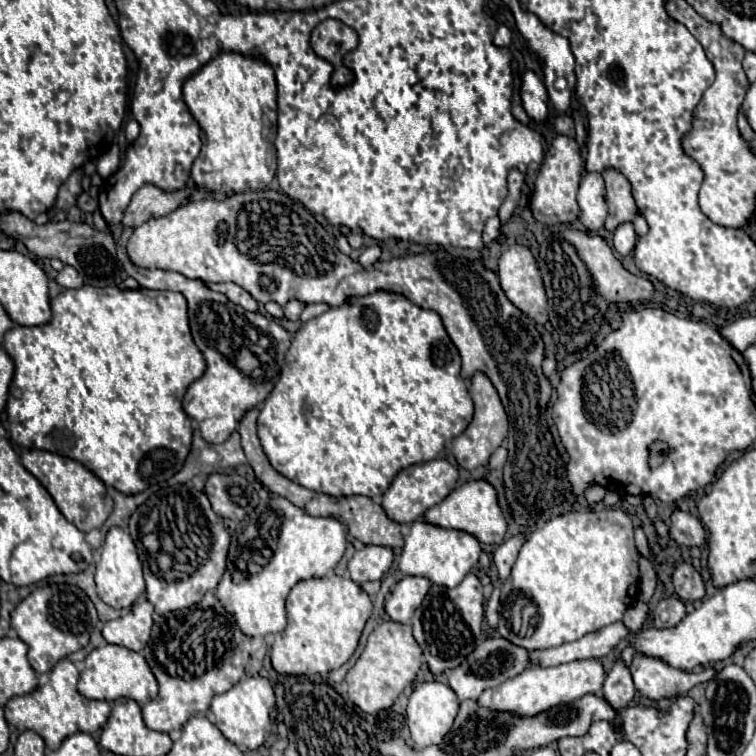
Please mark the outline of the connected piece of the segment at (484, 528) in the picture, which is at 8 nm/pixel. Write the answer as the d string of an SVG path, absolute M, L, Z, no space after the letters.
M483 480L469 482L469 484L463 484L461 488L453 490L441 504L427 510L427 514L423 516L423 522L439 526L439 528L467 532L483 544L501 544L503 536L507 532L507 522L505 522L501 508L497 504L495 490L489 482L483 482Z

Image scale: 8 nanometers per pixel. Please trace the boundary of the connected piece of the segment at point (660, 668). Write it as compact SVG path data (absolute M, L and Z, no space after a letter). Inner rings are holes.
M637 652L631 662L631 676L635 688L643 696L651 700L659 700L659 698L677 696L679 688L693 688L699 683L708 682L715 676L715 670L710 667L698 674L687 674L683 670L671 668L659 658L643 656L641 652Z

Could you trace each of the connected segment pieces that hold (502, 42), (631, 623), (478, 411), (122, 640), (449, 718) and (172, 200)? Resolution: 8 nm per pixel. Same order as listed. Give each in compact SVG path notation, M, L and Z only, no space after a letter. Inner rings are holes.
M503 24L499 25L495 31L493 44L499 46L499 48L509 48L511 46L511 30Z
M637 602L635 606L631 606L627 610L627 614L623 616L621 622L631 630L631 634L637 634L641 630L641 624L643 624L643 618L645 618L647 610L649 610L649 606L645 602Z
M477 372L473 376L469 394L471 394L473 404L475 404L475 416L473 416L471 424L467 426L467 430L461 436L453 438L453 448L451 448L451 452L457 458L459 466L463 466L467 470L471 470L475 466L483 466L487 462L487 458L503 444L503 440L507 436L507 428L509 428L507 414L505 414L505 410L501 406L501 400L497 396L497 390L493 388L493 384L489 382L489 378L485 374Z
M129 610L117 620L109 620L103 626L103 638L109 644L125 646L129 650L143 650L147 646L153 626L153 610Z
M425 665L421 666L421 670L416 676L413 694L407 704L407 724L411 730L411 740L419 748L439 744L443 740L443 736L451 730L453 720L459 710L459 698L449 688L446 675L444 675L444 682L442 682L442 675L440 677L433 676L428 666Z
M151 184L143 186L131 200L131 204L125 210L125 216L121 220L123 228L137 228L143 222L151 218L161 218L169 212L173 212L177 206L185 204L191 190L179 190L179 192L163 192Z

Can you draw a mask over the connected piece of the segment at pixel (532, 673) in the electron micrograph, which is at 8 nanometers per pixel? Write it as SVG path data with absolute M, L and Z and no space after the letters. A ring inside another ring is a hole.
M595 658L575 660L569 664L559 664L559 666L551 666L551 668L531 666L531 668L523 670L523 674L503 682L491 690L485 690L479 696L479 704L485 708L491 708L491 710L513 712L517 716L535 716L557 704L573 702L585 694L599 694L603 688L603 678L605 678L603 664Z

